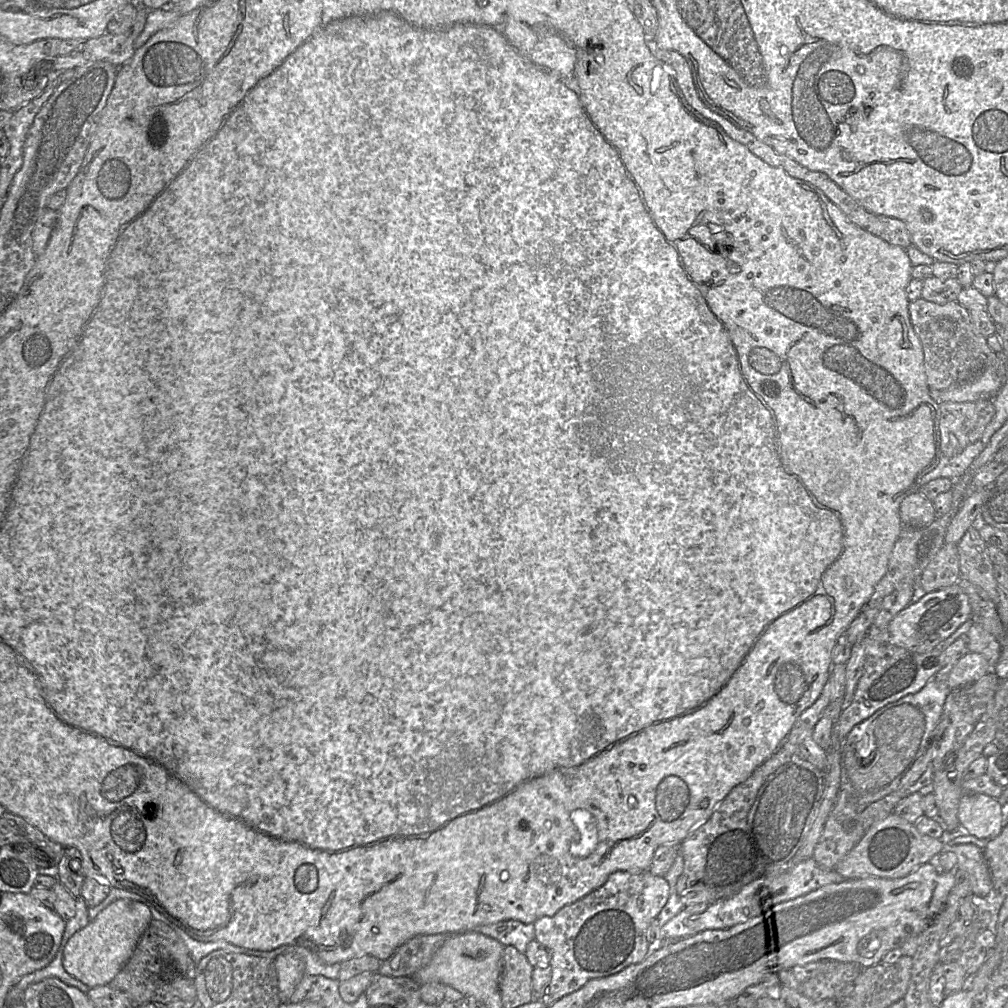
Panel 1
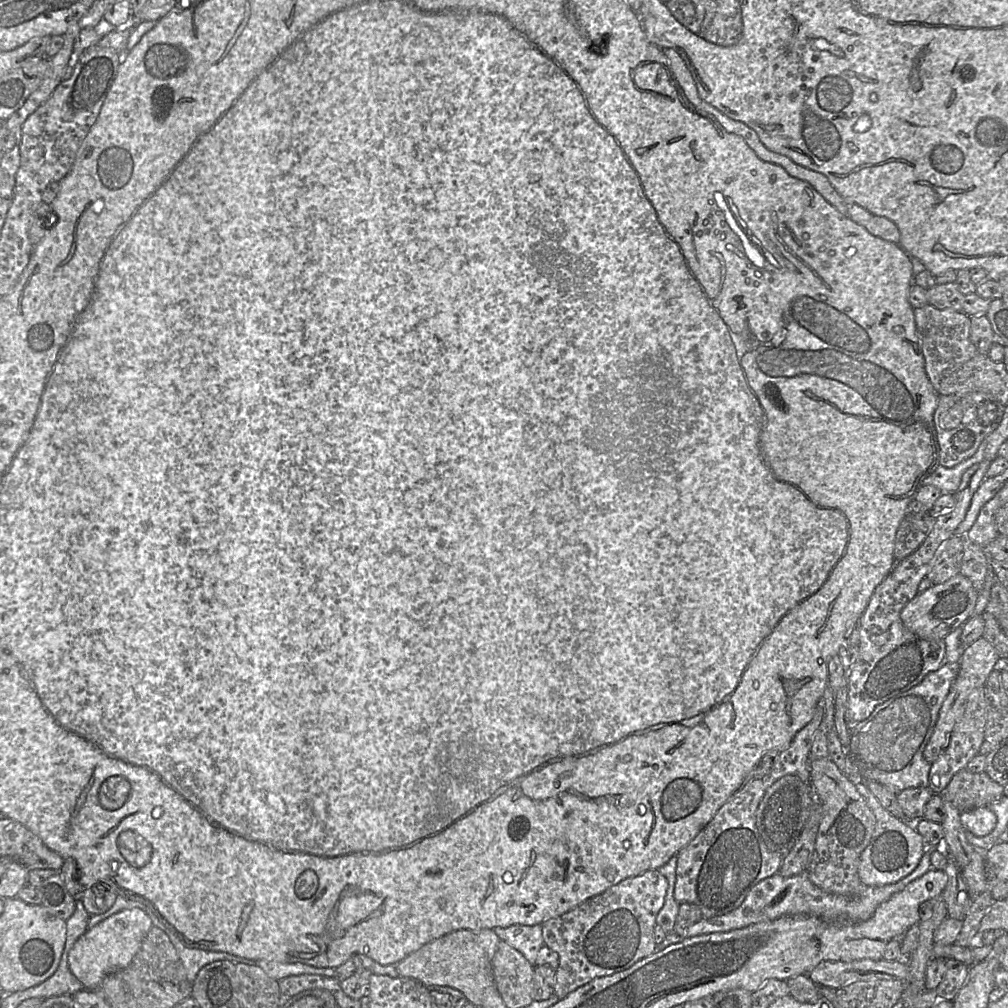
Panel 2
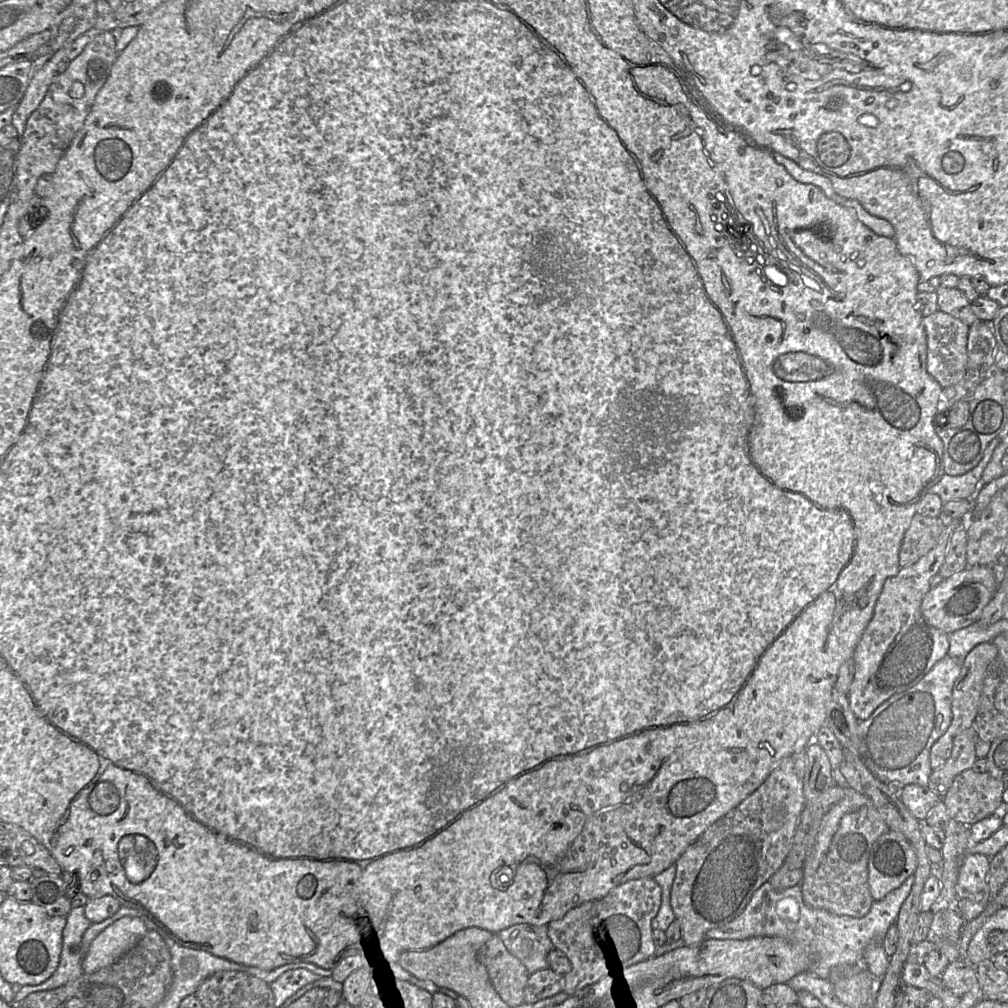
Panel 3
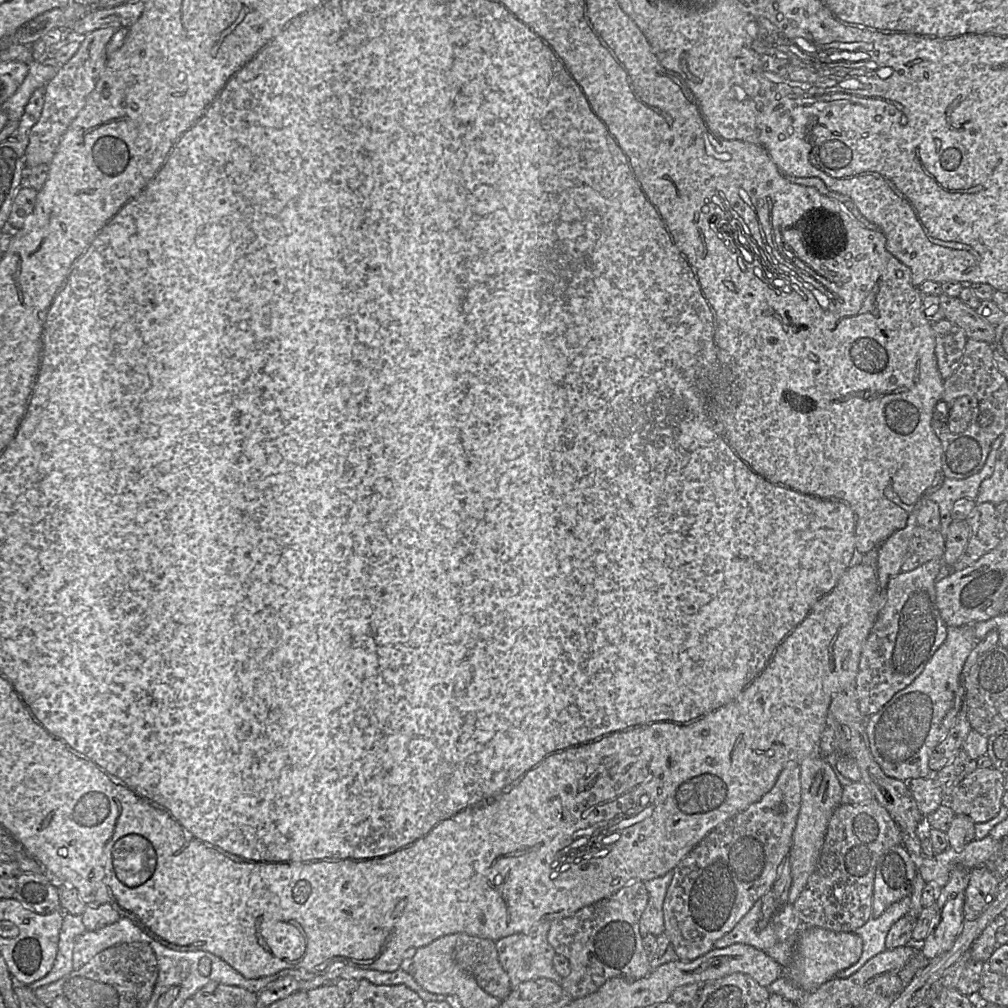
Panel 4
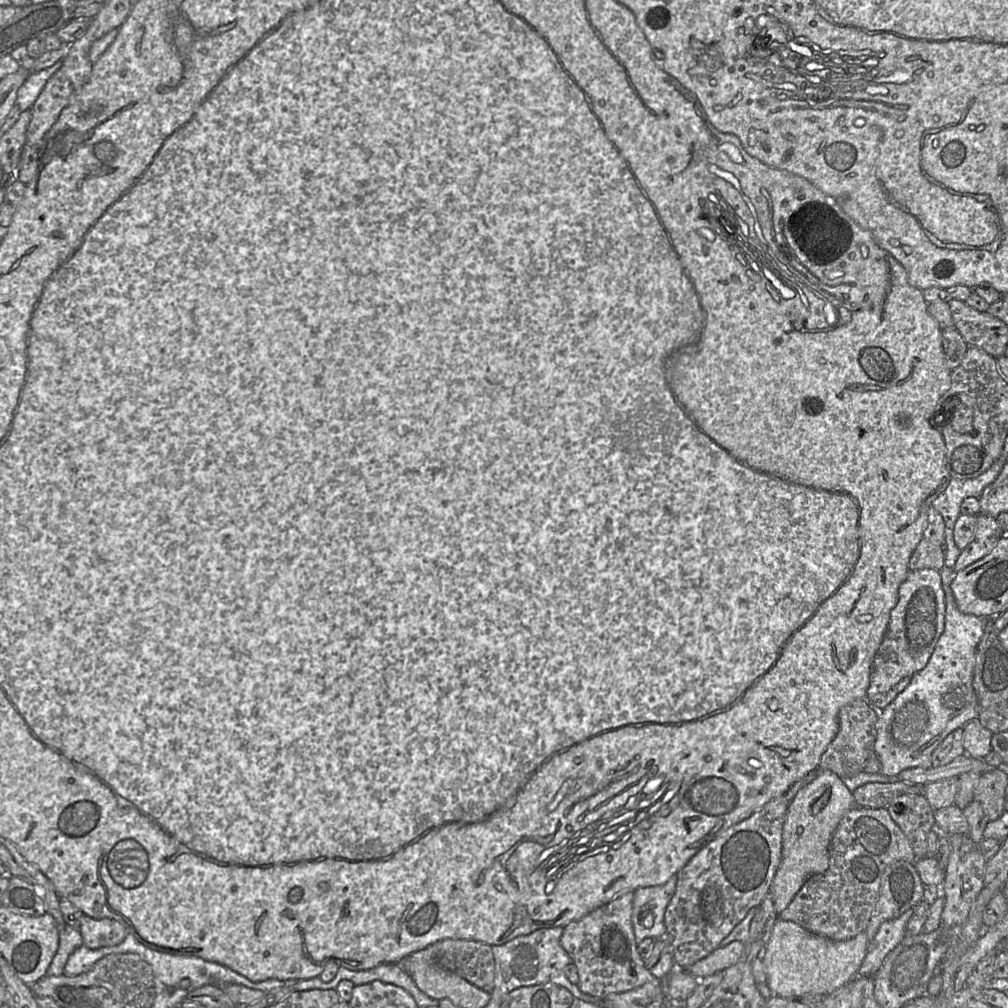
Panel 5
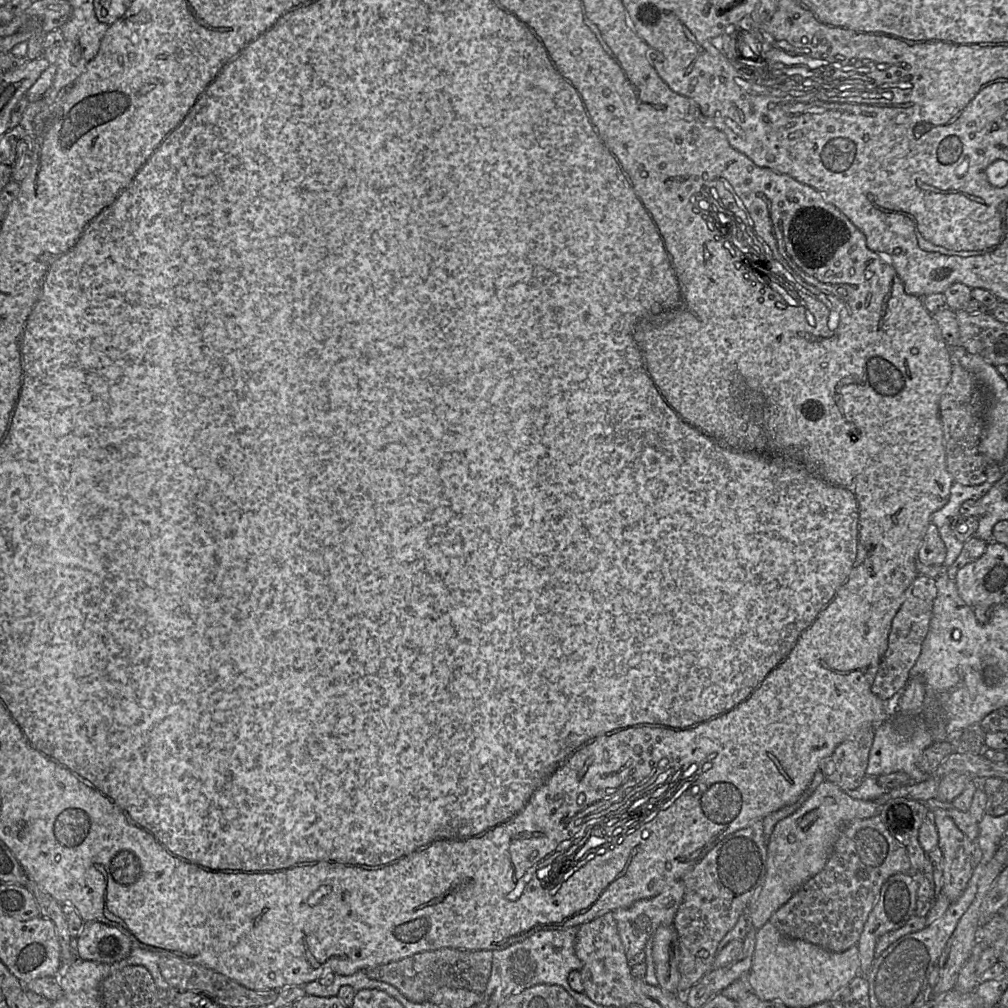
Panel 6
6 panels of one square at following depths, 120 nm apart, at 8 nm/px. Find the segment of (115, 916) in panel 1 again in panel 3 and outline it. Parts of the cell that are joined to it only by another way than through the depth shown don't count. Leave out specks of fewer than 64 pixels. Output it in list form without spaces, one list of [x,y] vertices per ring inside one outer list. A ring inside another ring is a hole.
[[[124,916],[106,927],[92,941],[82,960],[84,973],[107,967],[131,950],[147,933],[144,921],[137,916]]]

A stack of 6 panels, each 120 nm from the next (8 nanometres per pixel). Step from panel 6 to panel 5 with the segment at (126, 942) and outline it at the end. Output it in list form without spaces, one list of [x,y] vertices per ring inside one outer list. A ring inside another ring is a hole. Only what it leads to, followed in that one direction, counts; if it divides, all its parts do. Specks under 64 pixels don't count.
[[[83,914],[80,921],[83,945],[90,949],[119,945],[127,936],[124,925],[114,919],[94,919]]]

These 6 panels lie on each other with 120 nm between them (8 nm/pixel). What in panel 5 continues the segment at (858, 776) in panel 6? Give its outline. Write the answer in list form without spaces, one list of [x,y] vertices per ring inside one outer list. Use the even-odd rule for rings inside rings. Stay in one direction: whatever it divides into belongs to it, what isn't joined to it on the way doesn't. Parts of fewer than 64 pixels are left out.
[[[866,699],[855,700],[842,707],[838,715],[838,733],[822,754],[818,768],[832,771],[840,778],[853,777],[863,772],[870,752],[874,749],[878,713]]]

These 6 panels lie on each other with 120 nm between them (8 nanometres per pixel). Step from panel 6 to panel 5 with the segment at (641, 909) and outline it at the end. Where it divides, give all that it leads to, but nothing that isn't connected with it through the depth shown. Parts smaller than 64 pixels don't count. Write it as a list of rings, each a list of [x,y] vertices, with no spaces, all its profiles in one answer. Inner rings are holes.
[[[673,875],[662,885],[634,891],[632,925],[637,945],[645,938],[665,939],[664,915],[675,893],[676,884],[677,876]]]

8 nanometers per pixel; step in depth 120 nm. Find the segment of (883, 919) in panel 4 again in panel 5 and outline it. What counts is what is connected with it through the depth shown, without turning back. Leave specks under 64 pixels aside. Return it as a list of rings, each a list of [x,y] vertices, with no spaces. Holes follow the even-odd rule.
[[[913,908],[905,911],[896,919],[881,923],[874,938],[868,942],[866,956],[856,974],[871,976],[879,970],[885,956],[907,935],[906,926],[913,914]]]

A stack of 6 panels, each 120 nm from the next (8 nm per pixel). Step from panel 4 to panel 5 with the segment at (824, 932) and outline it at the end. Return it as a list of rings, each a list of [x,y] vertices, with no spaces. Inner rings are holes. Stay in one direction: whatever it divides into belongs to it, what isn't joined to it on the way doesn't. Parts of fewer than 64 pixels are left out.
[[[778,919],[761,956],[767,975],[766,984],[773,996],[828,996],[856,977],[867,948],[865,930],[851,939],[834,941],[793,922]]]

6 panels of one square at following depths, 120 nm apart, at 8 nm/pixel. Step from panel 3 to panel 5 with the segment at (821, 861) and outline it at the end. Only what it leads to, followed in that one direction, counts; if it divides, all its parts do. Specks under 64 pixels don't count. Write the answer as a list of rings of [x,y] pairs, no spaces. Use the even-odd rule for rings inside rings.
[[[856,807],[840,820],[829,847],[829,866],[823,873],[810,877],[796,894],[779,919],[800,925],[811,933],[834,941],[853,938],[864,931],[877,901],[881,877],[885,869],[896,861],[915,863],[913,849],[886,808]]]

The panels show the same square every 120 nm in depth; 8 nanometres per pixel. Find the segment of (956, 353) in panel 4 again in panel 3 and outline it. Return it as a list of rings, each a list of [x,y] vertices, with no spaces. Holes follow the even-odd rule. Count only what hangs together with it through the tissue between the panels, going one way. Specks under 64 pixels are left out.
[[[941,310],[923,317],[923,326],[927,336],[927,372],[942,388],[959,383],[964,378],[967,369],[969,326]]]

